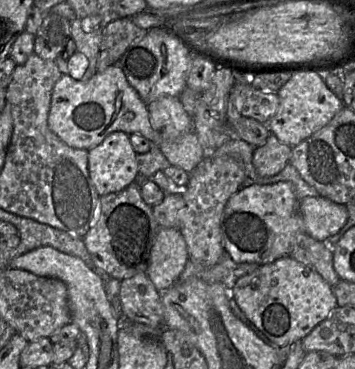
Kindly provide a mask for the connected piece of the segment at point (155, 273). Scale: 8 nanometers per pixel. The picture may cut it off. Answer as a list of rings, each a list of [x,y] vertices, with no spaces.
[[[160,227],[150,250],[146,275],[159,292],[172,286],[188,261],[183,235],[178,228]]]

